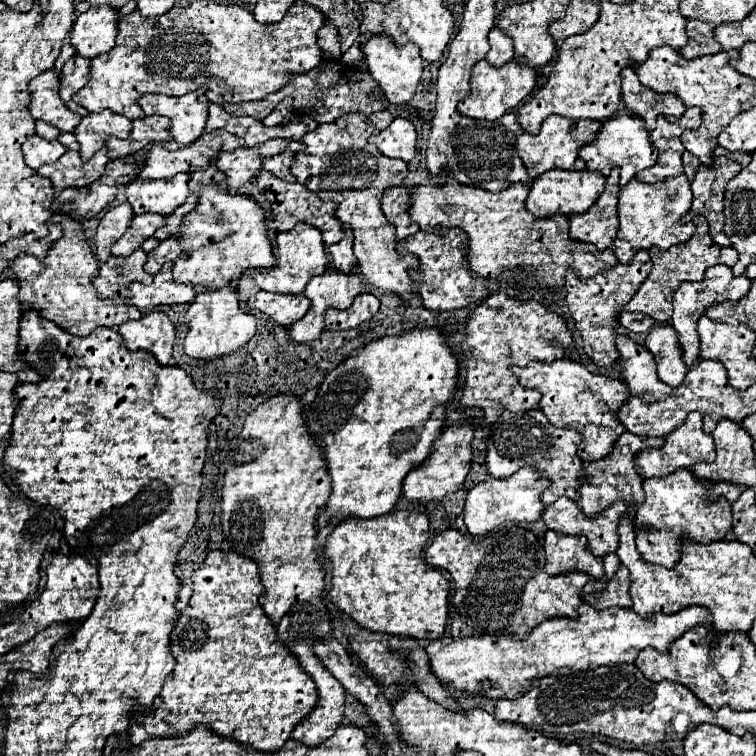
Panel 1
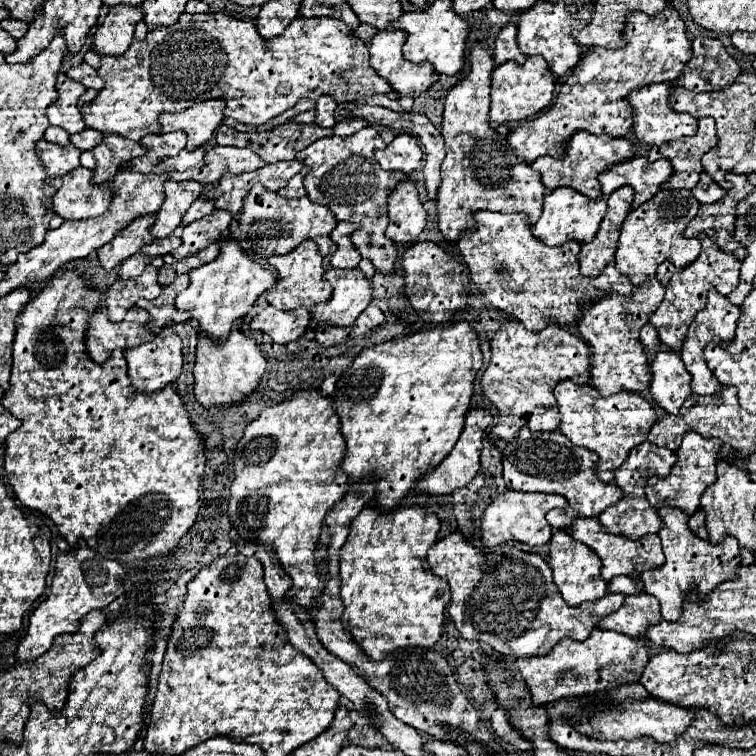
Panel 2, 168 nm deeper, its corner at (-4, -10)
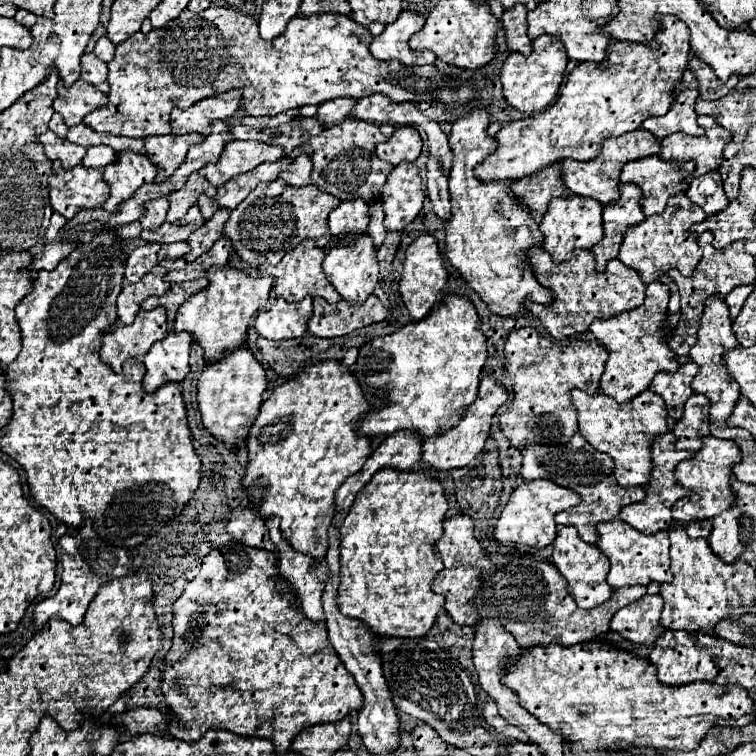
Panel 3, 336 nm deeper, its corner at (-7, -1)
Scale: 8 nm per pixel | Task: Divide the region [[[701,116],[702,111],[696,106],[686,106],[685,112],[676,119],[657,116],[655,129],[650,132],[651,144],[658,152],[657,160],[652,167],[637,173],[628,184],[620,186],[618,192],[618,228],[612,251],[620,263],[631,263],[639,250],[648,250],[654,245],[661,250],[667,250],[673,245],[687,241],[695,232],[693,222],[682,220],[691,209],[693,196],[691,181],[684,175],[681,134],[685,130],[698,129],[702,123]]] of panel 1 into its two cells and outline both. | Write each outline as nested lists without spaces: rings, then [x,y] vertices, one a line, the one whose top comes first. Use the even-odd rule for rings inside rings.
[[[686,106],[685,112],[676,119],[657,116],[655,129],[650,132],[651,144],[658,152],[657,160],[634,178],[641,183],[653,183],[684,174],[681,134],[685,130],[698,129],[702,123],[701,116],[702,111],[696,106]]]
[[[681,174],[653,183],[641,183],[634,178],[625,186],[620,186],[616,216],[618,228],[612,248],[620,263],[631,263],[633,256],[641,249],[648,250],[655,245],[667,250],[692,237],[696,229],[694,223],[682,220],[693,202],[690,182],[687,175]]]

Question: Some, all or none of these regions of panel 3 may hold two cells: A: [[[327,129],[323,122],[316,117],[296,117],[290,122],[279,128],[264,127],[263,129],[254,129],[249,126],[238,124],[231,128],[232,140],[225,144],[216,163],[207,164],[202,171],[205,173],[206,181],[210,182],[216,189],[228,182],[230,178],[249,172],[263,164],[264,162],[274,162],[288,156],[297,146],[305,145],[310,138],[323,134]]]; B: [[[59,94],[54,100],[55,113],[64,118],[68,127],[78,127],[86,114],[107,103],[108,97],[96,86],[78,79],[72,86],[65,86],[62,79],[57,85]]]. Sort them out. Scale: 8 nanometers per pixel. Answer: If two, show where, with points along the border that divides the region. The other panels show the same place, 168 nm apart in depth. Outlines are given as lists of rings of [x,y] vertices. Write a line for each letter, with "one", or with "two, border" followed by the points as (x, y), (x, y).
A: two, border (235, 139), (256, 139), (265, 143), (276, 144), (286, 155)
B: one

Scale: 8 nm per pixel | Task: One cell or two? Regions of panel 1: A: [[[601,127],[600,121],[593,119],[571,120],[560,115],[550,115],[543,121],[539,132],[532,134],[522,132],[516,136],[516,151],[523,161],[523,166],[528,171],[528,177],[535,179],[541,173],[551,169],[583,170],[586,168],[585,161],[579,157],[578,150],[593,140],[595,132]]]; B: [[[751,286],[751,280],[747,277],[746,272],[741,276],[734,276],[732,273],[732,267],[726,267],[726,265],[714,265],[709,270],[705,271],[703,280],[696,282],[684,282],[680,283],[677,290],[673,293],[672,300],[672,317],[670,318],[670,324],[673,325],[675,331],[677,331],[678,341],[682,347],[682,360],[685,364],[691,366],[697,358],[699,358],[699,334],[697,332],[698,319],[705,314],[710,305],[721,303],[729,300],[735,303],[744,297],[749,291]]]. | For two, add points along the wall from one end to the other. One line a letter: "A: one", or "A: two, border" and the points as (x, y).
A: one
B: one

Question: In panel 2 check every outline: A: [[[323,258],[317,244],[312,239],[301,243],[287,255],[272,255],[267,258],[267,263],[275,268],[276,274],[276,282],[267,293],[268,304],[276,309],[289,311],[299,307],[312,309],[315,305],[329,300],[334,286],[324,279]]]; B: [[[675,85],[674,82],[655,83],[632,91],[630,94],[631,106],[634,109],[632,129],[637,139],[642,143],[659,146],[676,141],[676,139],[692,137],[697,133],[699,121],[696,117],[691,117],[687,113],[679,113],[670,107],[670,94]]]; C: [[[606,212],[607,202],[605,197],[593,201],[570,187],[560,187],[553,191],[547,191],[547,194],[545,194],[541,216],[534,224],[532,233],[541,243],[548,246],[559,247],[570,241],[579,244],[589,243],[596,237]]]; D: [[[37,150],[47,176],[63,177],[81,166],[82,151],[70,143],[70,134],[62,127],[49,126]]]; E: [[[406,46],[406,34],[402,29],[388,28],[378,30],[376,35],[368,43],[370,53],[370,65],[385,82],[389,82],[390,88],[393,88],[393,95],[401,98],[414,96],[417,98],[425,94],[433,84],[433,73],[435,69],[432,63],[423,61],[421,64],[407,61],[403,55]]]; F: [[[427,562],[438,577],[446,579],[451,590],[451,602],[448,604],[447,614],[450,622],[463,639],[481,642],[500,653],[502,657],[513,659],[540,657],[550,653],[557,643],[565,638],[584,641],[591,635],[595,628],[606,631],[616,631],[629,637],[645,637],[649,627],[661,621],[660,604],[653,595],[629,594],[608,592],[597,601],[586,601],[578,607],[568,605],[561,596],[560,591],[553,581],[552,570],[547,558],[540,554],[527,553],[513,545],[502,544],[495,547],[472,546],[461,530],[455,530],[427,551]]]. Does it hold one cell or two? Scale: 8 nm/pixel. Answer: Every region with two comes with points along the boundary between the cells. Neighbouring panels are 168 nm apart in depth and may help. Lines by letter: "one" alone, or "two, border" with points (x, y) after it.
A: one
B: one
C: one
D: two, border (43, 138), (61, 145), (69, 142)
E: one
F: two, border (625, 596), (621, 605), (616, 610), (607, 614), (597, 624), (598, 627)

